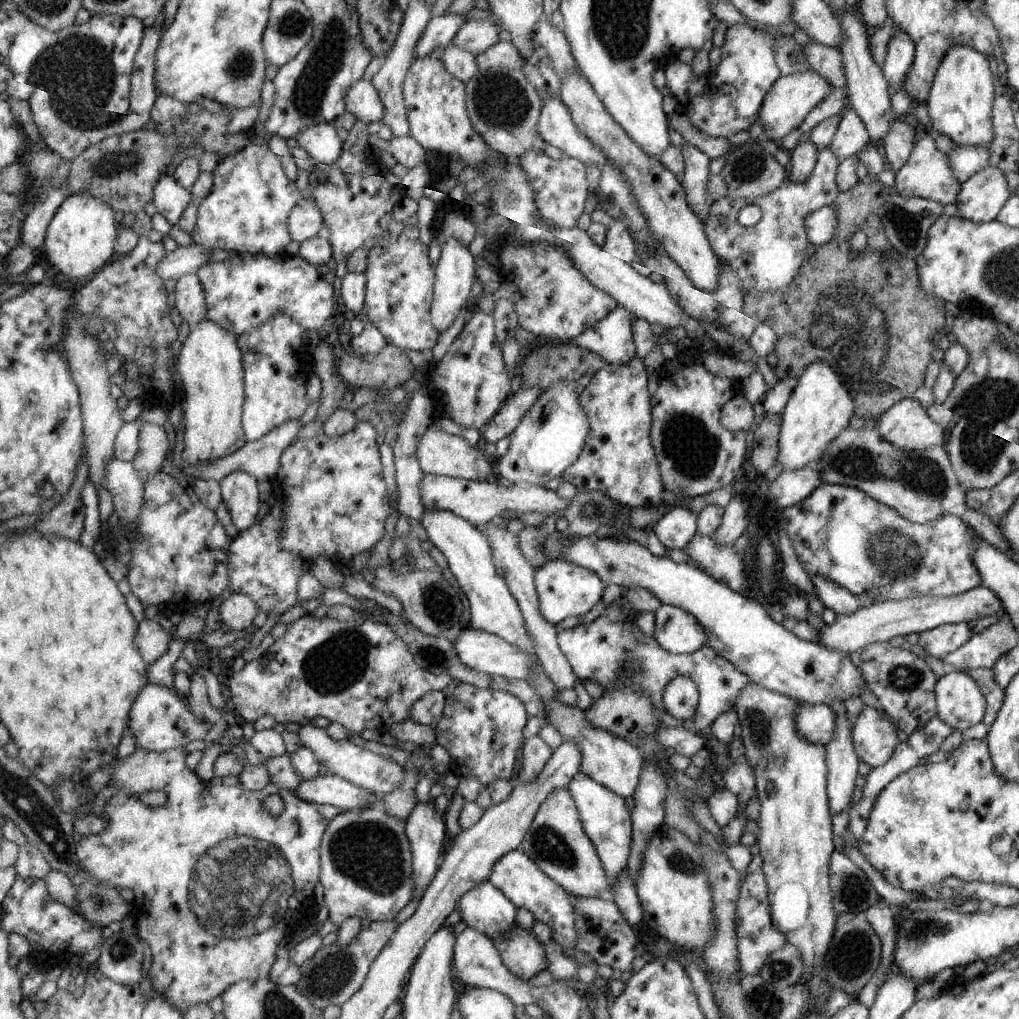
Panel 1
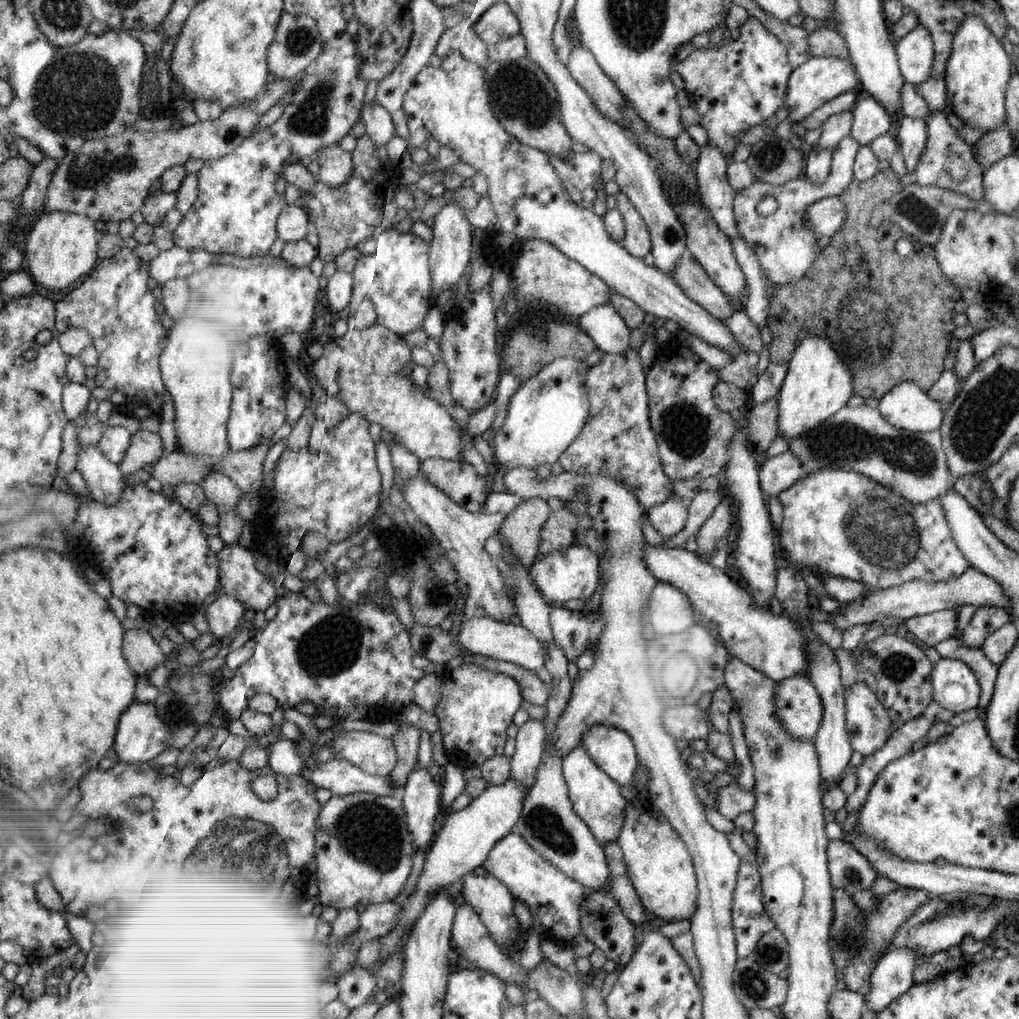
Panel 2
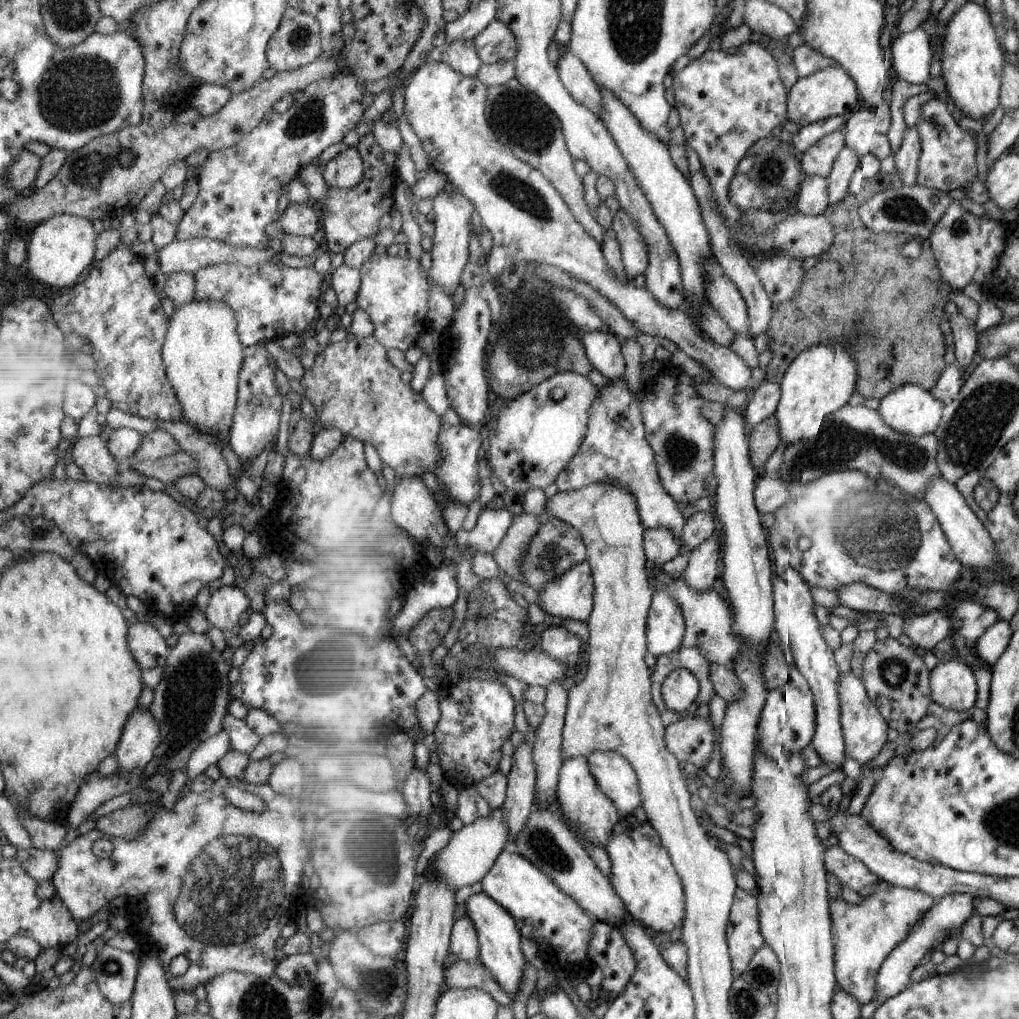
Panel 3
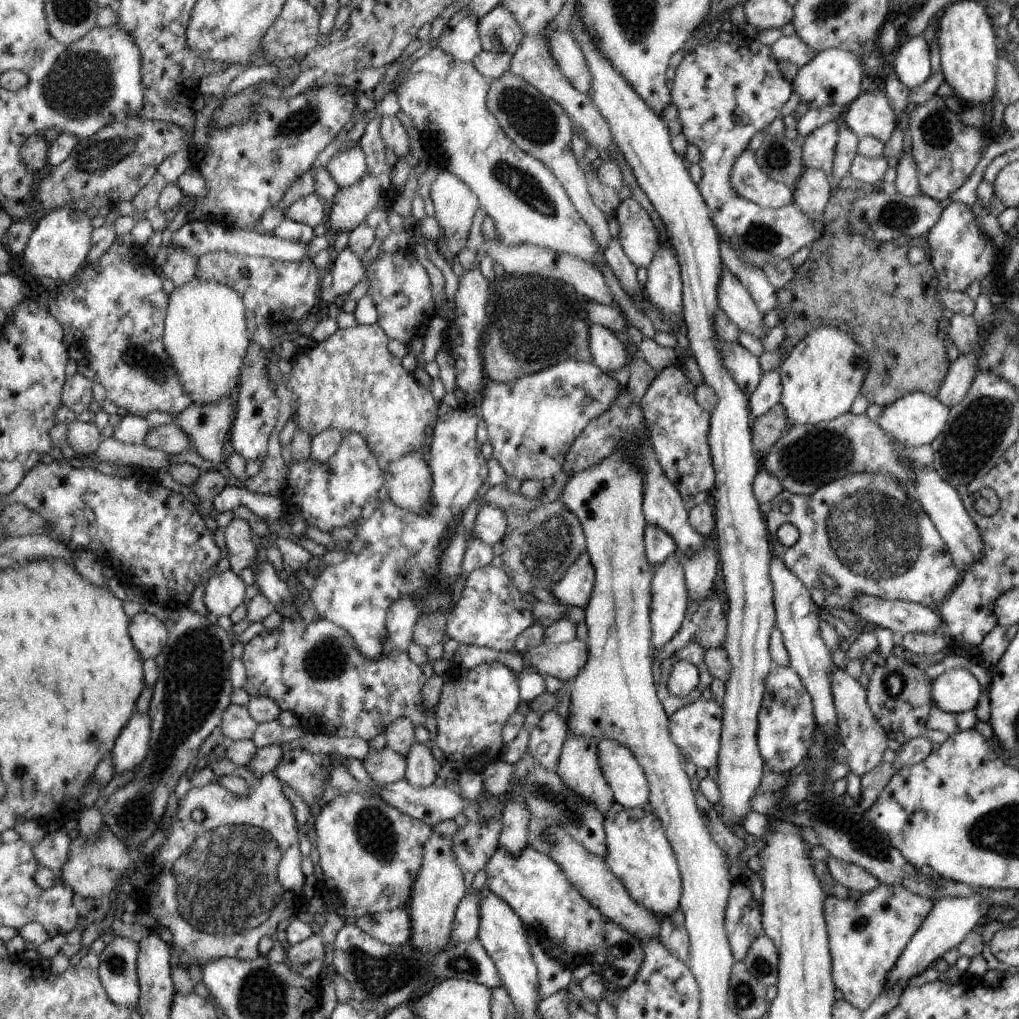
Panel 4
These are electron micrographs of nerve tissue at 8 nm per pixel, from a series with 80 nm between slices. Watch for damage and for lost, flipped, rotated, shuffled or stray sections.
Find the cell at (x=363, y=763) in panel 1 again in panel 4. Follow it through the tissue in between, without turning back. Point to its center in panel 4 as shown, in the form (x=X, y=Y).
(x=385, y=766)

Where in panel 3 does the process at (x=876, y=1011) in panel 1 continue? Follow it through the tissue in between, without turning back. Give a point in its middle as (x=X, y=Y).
(x=949, y=913)

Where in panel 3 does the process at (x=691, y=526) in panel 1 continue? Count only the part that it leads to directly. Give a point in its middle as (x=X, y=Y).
(x=660, y=546)

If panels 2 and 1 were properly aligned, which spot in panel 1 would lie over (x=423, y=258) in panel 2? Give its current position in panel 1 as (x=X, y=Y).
(x=430, y=273)

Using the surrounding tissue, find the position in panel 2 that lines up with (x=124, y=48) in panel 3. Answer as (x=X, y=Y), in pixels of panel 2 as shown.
(x=121, y=50)

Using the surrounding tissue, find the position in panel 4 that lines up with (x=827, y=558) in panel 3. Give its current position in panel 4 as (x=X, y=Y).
(x=826, y=567)

